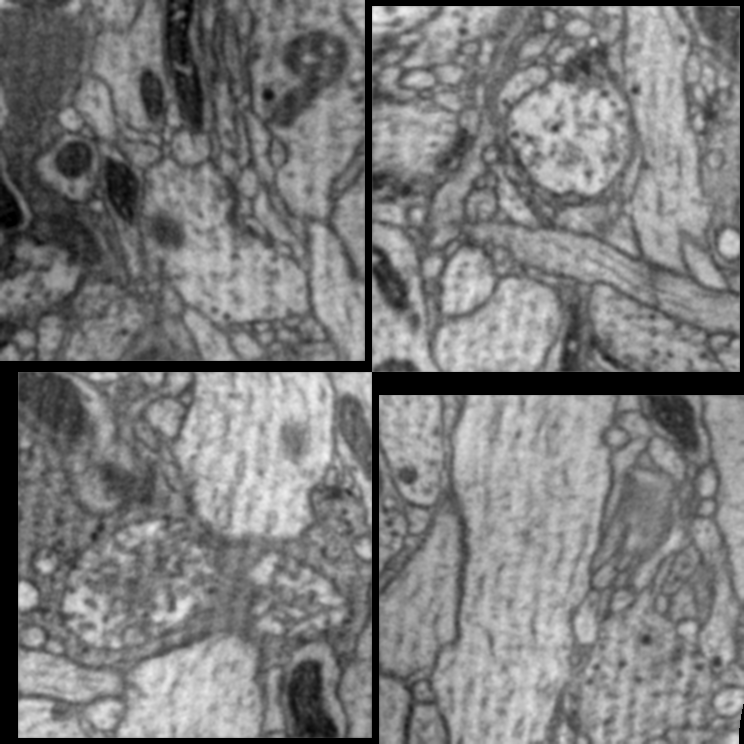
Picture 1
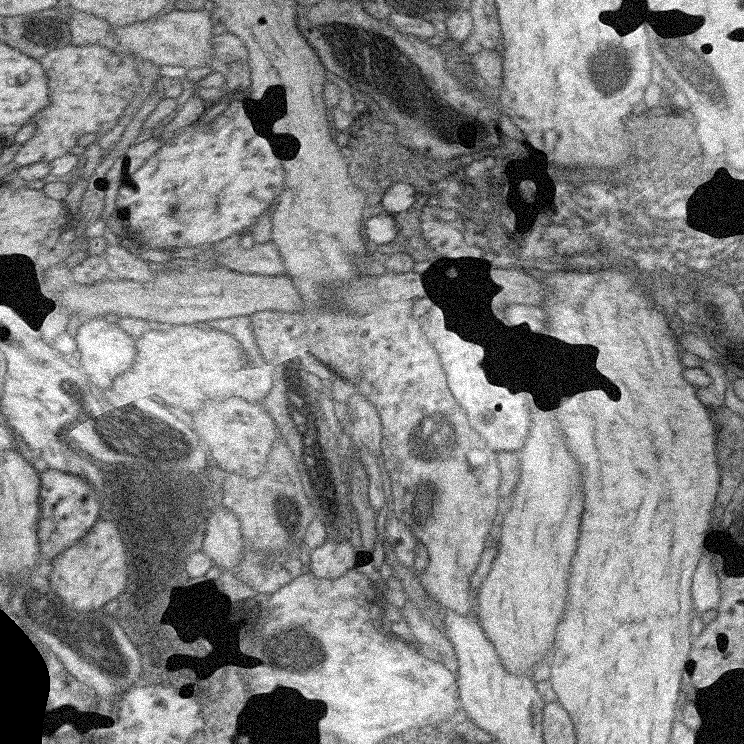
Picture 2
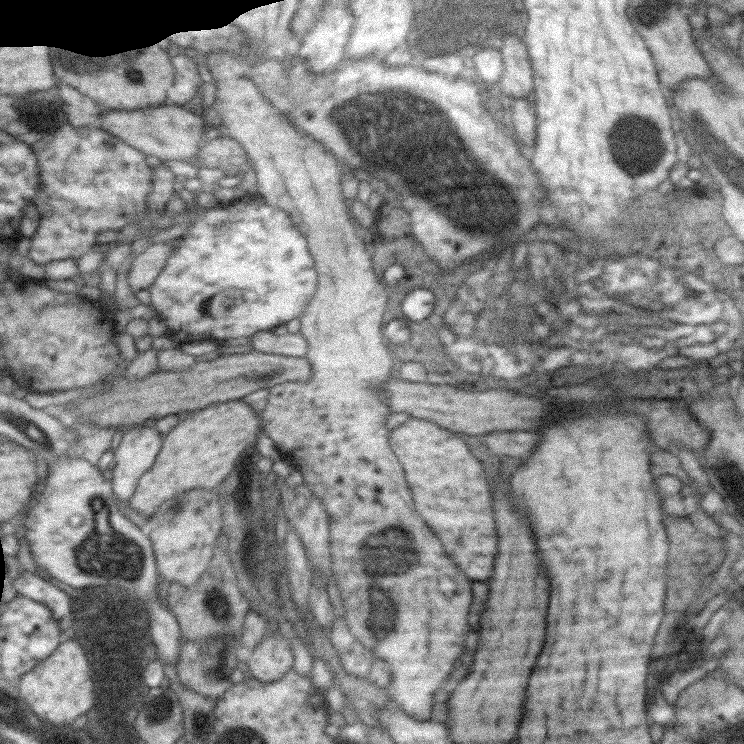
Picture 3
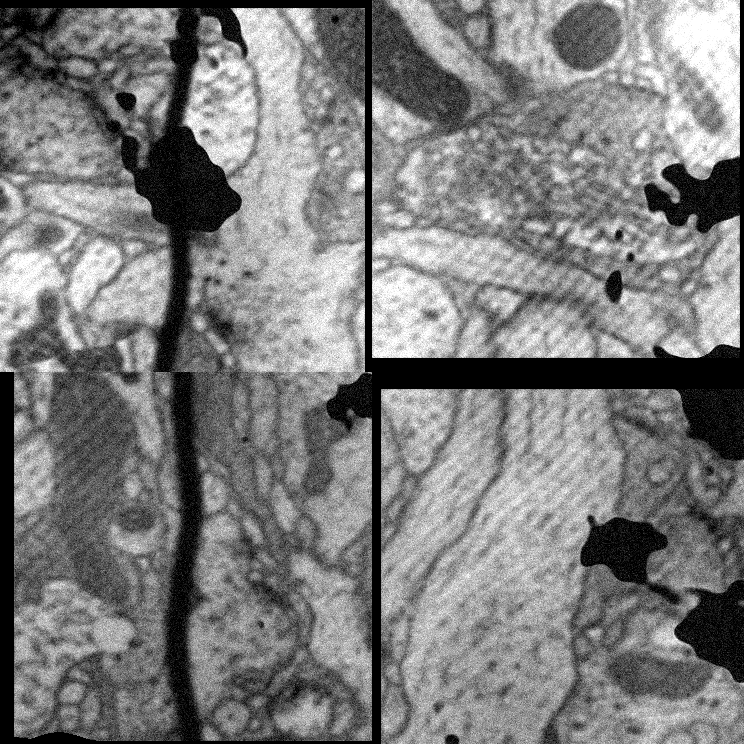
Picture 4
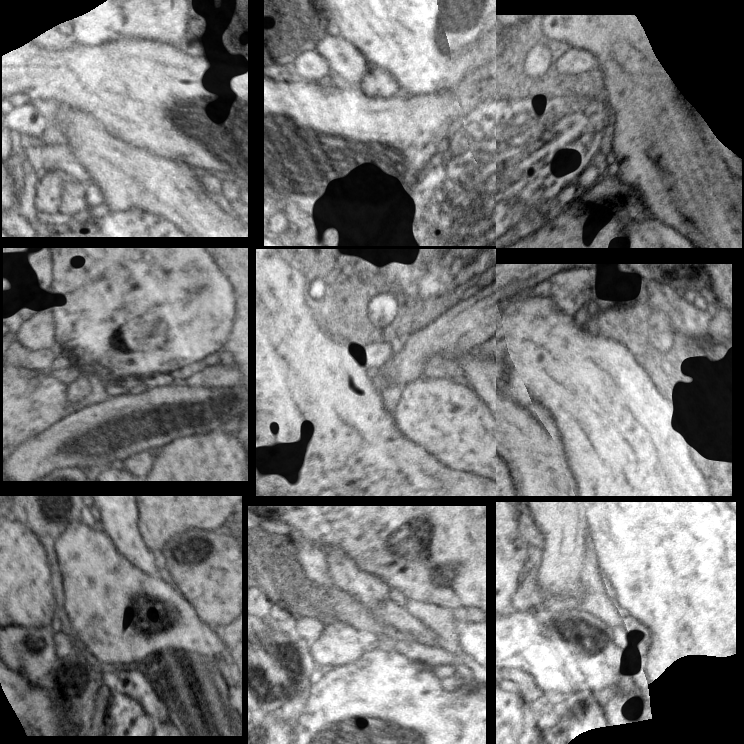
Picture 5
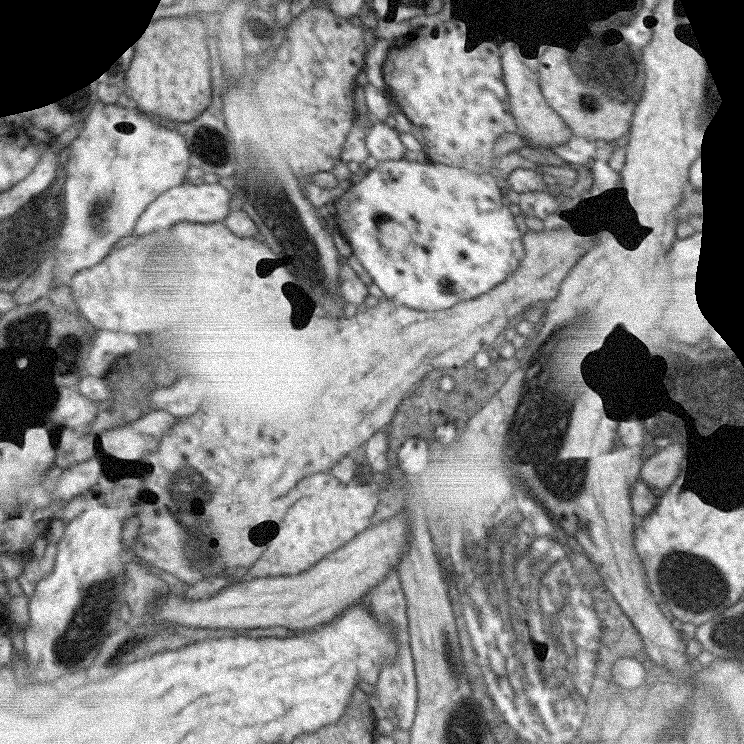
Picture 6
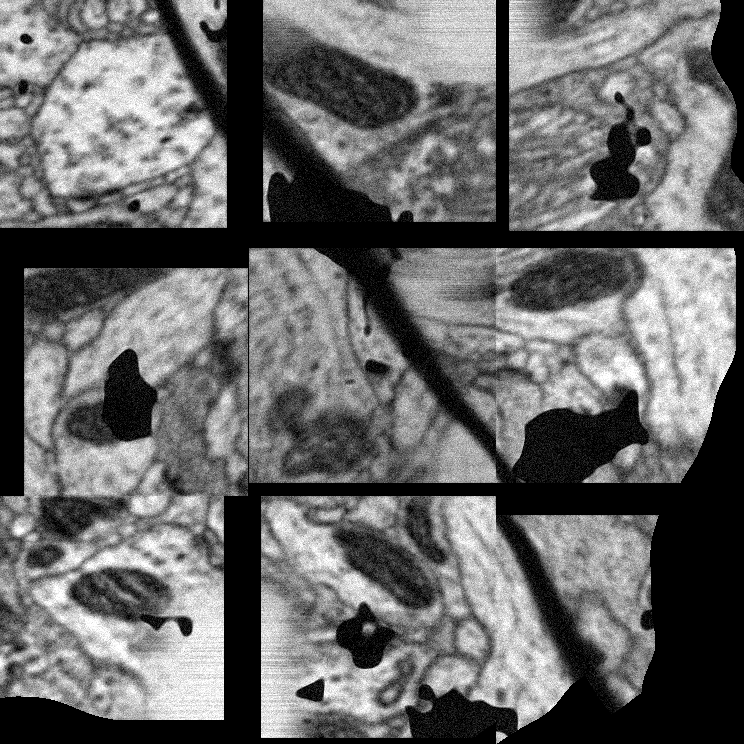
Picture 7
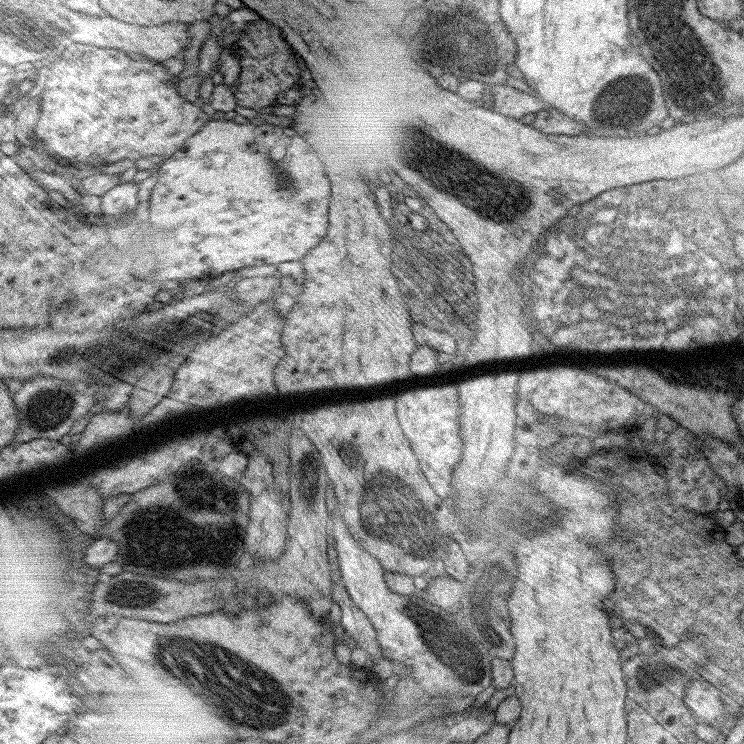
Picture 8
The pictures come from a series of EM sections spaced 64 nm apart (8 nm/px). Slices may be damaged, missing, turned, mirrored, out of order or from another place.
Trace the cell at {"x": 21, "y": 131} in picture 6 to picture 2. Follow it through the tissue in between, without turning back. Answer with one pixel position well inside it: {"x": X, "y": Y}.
{"x": 70, "y": 507}

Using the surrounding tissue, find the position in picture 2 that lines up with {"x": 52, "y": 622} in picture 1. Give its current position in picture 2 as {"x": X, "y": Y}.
{"x": 414, "y": 247}

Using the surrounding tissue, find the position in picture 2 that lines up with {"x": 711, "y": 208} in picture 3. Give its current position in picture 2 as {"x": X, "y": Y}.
{"x": 683, "y": 129}

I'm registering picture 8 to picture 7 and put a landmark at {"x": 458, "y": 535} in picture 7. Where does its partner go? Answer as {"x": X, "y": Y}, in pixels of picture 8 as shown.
{"x": 516, "y": 626}

